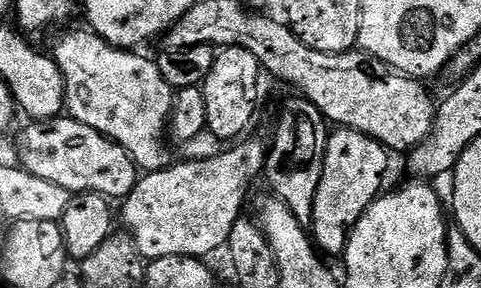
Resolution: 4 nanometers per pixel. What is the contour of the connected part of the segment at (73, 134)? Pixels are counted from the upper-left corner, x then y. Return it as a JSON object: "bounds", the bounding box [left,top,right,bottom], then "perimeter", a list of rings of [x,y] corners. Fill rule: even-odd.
{"bounds":[22,116,141,200],"perimeter":[[[60,116],[46,122],[32,121],[30,125],[23,134],[22,168],[41,180],[60,185],[71,196],[99,194],[108,200],[122,200],[131,195],[139,182],[141,171],[129,152],[77,119]]]}

